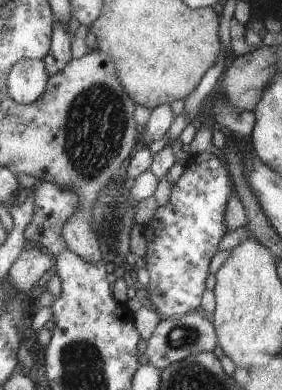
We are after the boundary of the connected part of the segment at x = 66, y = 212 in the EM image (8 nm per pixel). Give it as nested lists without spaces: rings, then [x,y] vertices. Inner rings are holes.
[[[48,181],[36,184],[30,194],[32,194],[32,200],[34,200],[35,211],[31,220],[25,226],[23,236],[28,244],[41,246],[48,250],[53,257],[58,256],[67,248],[62,230],[63,226],[75,214],[79,204],[79,196],[76,195],[76,190],[72,190],[72,188],[68,190],[67,187],[56,186],[55,183],[49,183]]]

